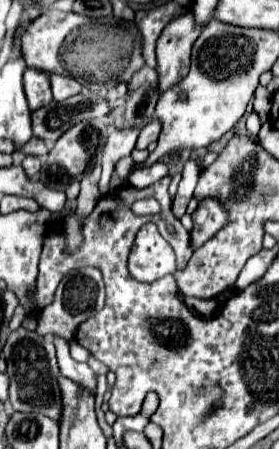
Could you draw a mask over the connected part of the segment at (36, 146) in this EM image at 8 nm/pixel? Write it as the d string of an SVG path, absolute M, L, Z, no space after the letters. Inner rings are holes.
M31 137L29 143L25 143L25 147L21 147L19 151L21 151L23 155L35 155L35 157L39 157L39 155L45 155L45 153L47 153L47 147L45 147L45 143L43 143L41 139Z

